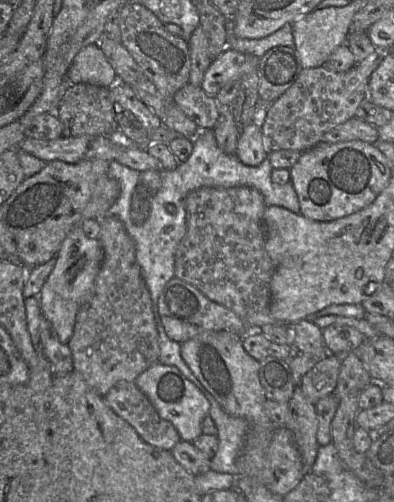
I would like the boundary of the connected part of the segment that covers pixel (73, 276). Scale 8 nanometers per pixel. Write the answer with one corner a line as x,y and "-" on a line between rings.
76,225
61,244
56,255
56,264
38,295
38,301
43,317
52,324
63,344
69,343
77,314
93,293
103,257
103,247
100,240
88,238
81,225

